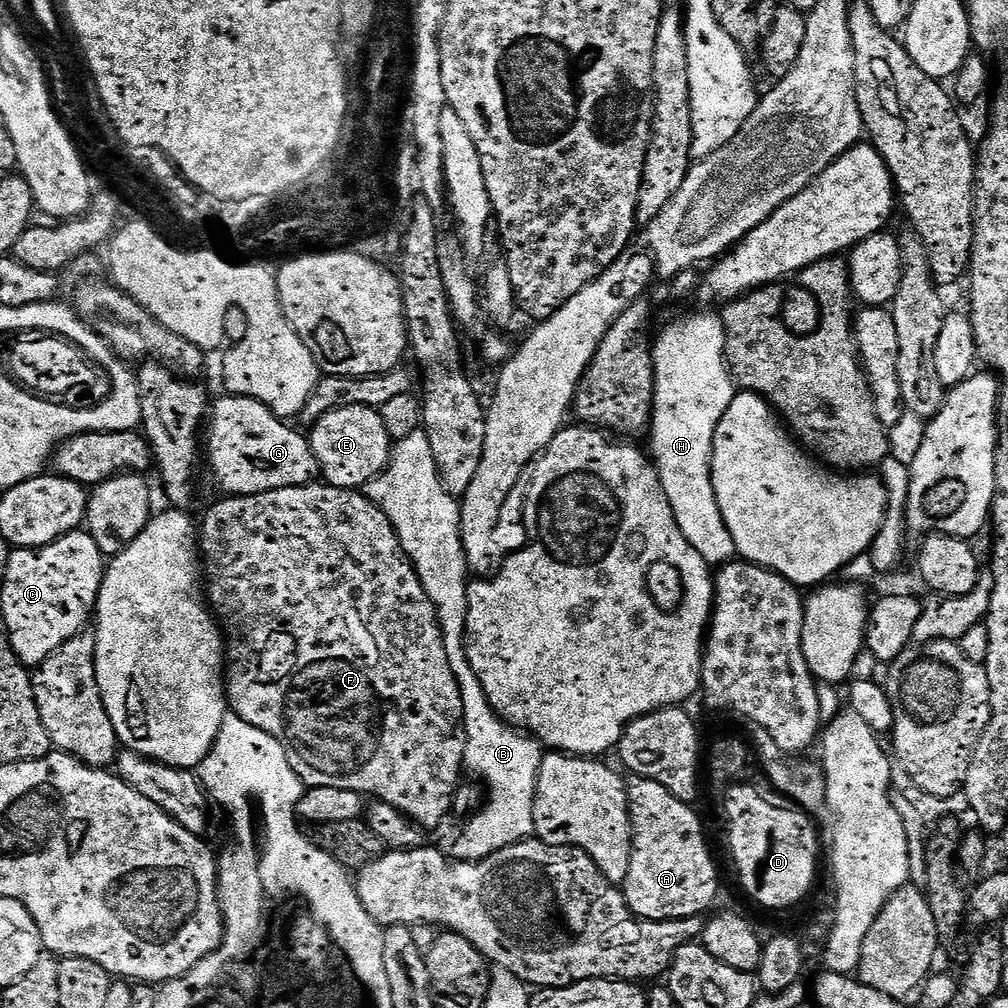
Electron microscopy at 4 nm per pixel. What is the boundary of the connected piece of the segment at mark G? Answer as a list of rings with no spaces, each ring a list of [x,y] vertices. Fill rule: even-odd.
[[[224,394],[220,401],[210,408],[210,423],[206,428],[206,460],[212,463],[212,472],[220,483],[221,493],[228,496],[253,496],[279,488],[293,488],[313,483],[320,471],[320,464],[312,449],[309,437],[292,428],[287,428],[263,400],[249,396]]]

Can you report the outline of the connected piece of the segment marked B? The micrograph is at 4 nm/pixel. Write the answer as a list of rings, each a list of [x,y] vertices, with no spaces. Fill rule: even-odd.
[[[423,432],[410,434],[405,440],[399,441],[392,452],[388,467],[380,475],[374,477],[362,489],[365,496],[370,498],[390,518],[394,530],[400,539],[402,550],[408,555],[408,561],[416,568],[418,578],[428,595],[428,601],[436,608],[436,619],[444,635],[444,649],[448,655],[447,671],[456,675],[456,681],[462,694],[464,706],[464,725],[466,726],[466,754],[464,767],[470,773],[477,772],[488,783],[488,801],[484,809],[464,828],[464,833],[456,840],[455,859],[460,862],[469,860],[485,860],[494,854],[516,844],[519,840],[529,839],[535,833],[534,826],[534,794],[538,782],[538,770],[544,761],[545,753],[539,740],[533,738],[527,731],[521,730],[500,717],[490,706],[486,694],[482,690],[482,682],[474,674],[468,661],[466,647],[466,618],[468,617],[468,585],[470,569],[464,556],[464,547],[460,537],[460,500],[445,492],[438,466],[434,462],[434,450],[430,450],[430,438]]]

